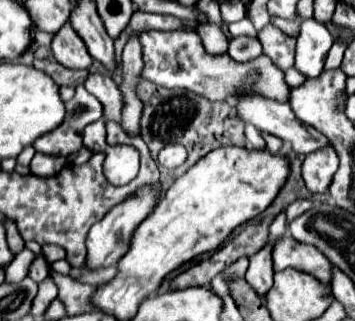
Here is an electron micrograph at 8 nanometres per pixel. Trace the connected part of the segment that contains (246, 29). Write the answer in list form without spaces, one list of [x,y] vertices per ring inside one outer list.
[[[247,21],[247,23],[231,23],[229,25],[229,31],[233,37],[239,37],[239,35],[247,35],[247,37],[257,37],[257,31],[255,27]]]

